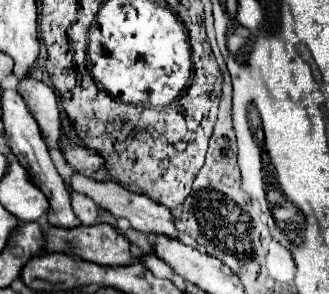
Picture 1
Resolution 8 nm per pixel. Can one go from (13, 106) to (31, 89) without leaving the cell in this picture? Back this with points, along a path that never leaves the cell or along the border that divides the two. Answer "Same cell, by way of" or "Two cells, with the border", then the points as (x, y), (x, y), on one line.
Two cells, with the border (17, 89), (22, 99), (26, 100), (32, 115), (37, 119), (42, 137), (44, 137), (46, 145), (50, 149)

